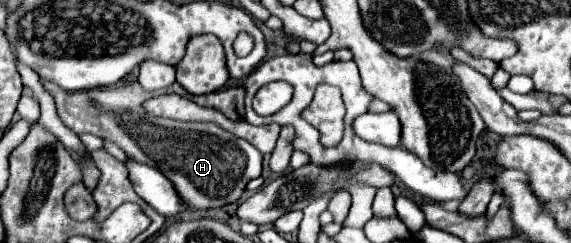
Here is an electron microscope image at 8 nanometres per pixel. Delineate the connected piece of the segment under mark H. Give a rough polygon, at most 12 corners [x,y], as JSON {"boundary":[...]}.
{"boundary":[[139,82],[67,92],[67,128],[159,168],[191,208],[237,202],[247,140],[147,114]]}

